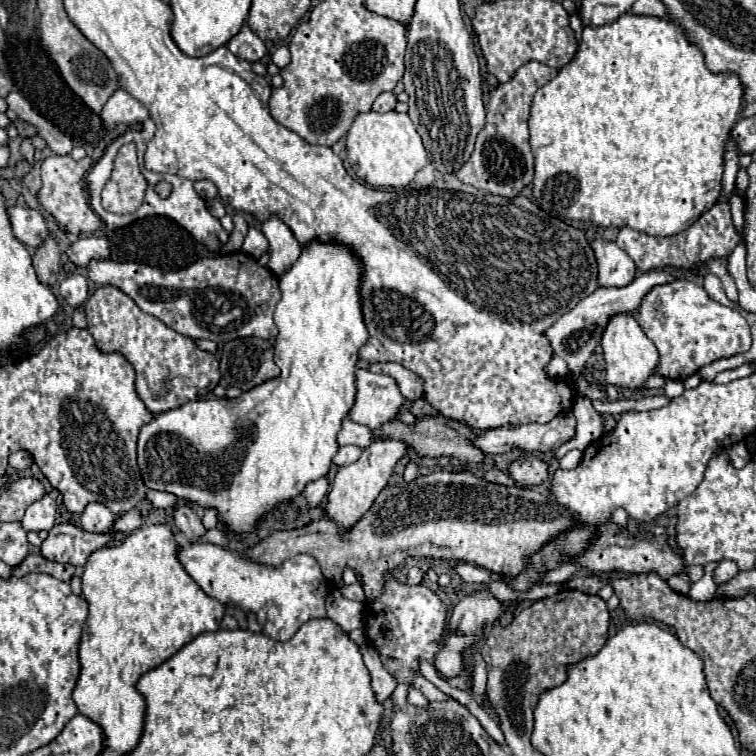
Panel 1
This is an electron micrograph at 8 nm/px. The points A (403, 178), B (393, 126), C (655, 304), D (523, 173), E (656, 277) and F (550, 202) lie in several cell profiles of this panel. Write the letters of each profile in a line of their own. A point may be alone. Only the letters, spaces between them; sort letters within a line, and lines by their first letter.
A B
C
D
E
F

